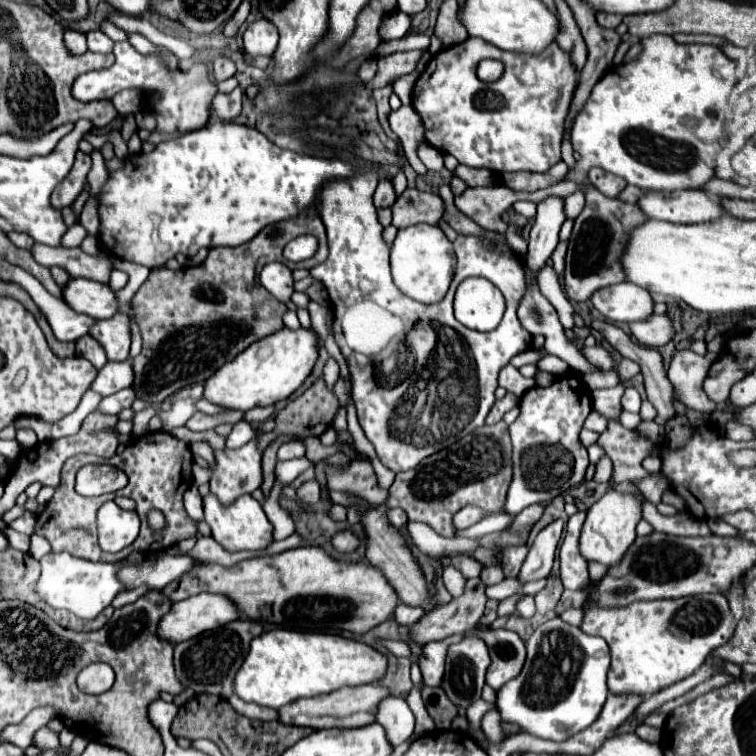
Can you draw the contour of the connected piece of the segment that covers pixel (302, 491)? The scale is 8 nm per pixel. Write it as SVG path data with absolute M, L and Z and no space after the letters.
M305 482L297 490L297 496L299 496L301 502L315 502L317 500L317 494L319 494L319 484L317 482Z

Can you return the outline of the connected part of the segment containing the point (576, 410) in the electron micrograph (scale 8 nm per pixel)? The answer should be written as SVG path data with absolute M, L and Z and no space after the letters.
M559 376L549 388L535 386L527 390L519 408L517 420L509 426L513 442L513 480L505 500L507 514L519 514L519 510L531 504L549 502L569 492L573 484L585 478L589 466L587 450L579 442L579 430L591 412L591 396L577 376Z

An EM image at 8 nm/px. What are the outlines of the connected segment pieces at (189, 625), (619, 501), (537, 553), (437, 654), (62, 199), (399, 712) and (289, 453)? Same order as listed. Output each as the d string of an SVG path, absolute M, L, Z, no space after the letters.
M201 592L175 602L163 622L159 624L159 634L171 642L189 640L203 630L219 628L231 620L239 618L237 604L225 594Z
M609 490L587 512L587 520L585 520L585 524L581 528L581 536L579 536L581 556L587 562L601 562L607 568L617 566L623 560L623 554L627 554L629 546L635 542L635 526L639 520L641 520L639 498L623 496L615 490Z
M553 520L547 528L543 528L537 534L537 538L535 538L525 562L523 562L523 568L519 574L521 582L539 580L539 578L549 576L551 566L553 566L553 556L555 556L557 544L563 534L563 526L565 526L563 520Z
M453 634L451 638L445 640L437 640L437 642L429 642L427 646L423 646L423 652L417 660L421 674L423 674L423 682L425 686L439 686L441 678L443 678L443 668L445 668L445 654L447 648L455 642L459 642L463 636L461 634Z
M77 152L75 166L73 166L71 174L67 174L67 178L55 188L55 194L53 194L55 208L71 206L77 200L77 196L85 188L89 170L91 170L91 156L89 154L83 154L83 152Z
M387 698L383 706L379 706L379 718L377 722L387 730L387 738L391 738L393 746L399 746L405 742L415 728L415 716L405 702L405 698Z
M301 440L281 444L281 448L277 452L277 460L293 460L293 458L301 458L301 456L305 456L305 446Z

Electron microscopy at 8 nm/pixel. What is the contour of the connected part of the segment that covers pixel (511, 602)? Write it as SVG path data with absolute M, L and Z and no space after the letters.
M515 594L503 601L500 601L499 603L499 607L497 609L497 613L498 616L508 616L511 615L512 613L514 613L514 611L516 610L516 604L519 601L519 599L521 599L523 596L525 596L524 594Z

